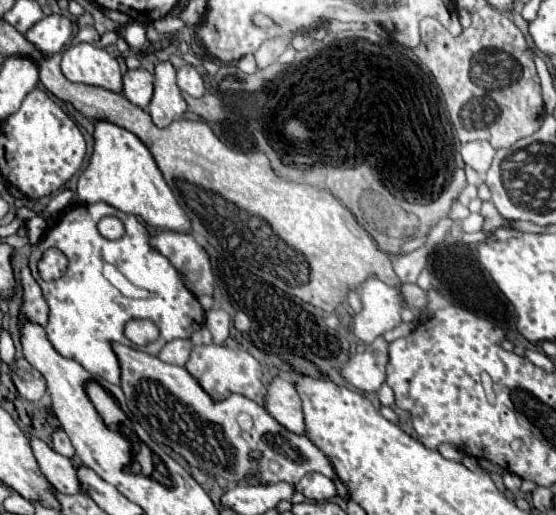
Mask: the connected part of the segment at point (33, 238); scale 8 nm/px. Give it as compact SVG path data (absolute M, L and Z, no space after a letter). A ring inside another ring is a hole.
M37 215L29 220L27 223L28 238L31 244L35 245L38 243L45 232L44 219L42 216ZM29 227L29 228L28 228Z

